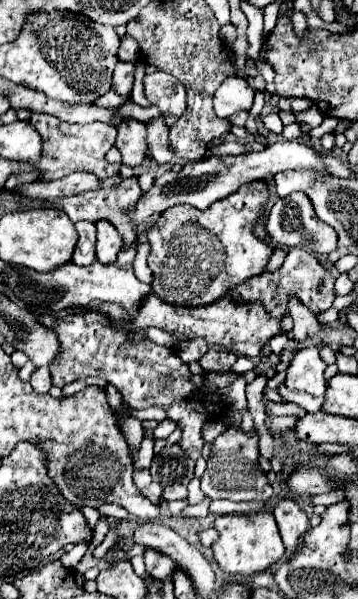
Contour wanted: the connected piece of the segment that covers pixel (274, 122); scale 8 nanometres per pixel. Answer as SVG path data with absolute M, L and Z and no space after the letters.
M268 113L268 115L260 115L258 117L260 119L260 123L266 127L266 129L270 129L272 133L282 133L282 121L280 121L280 117L276 115L276 113Z

